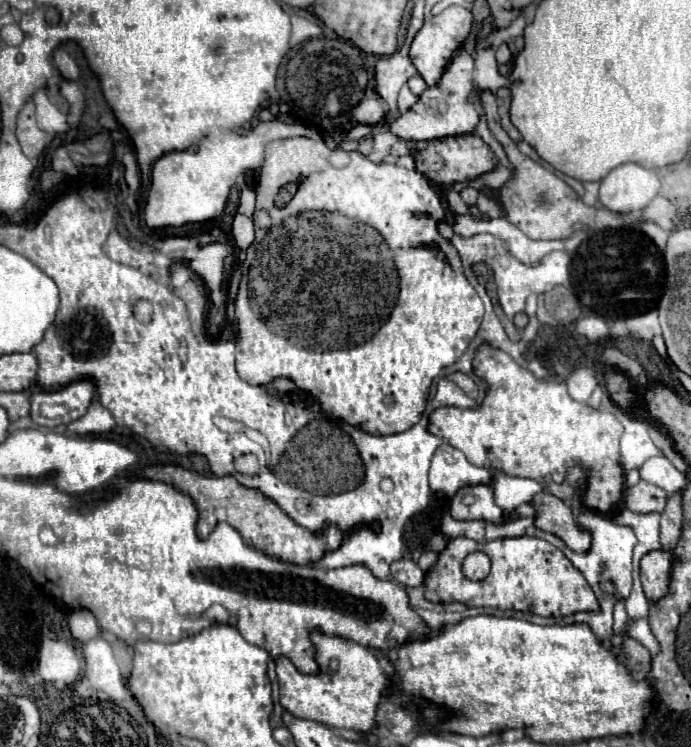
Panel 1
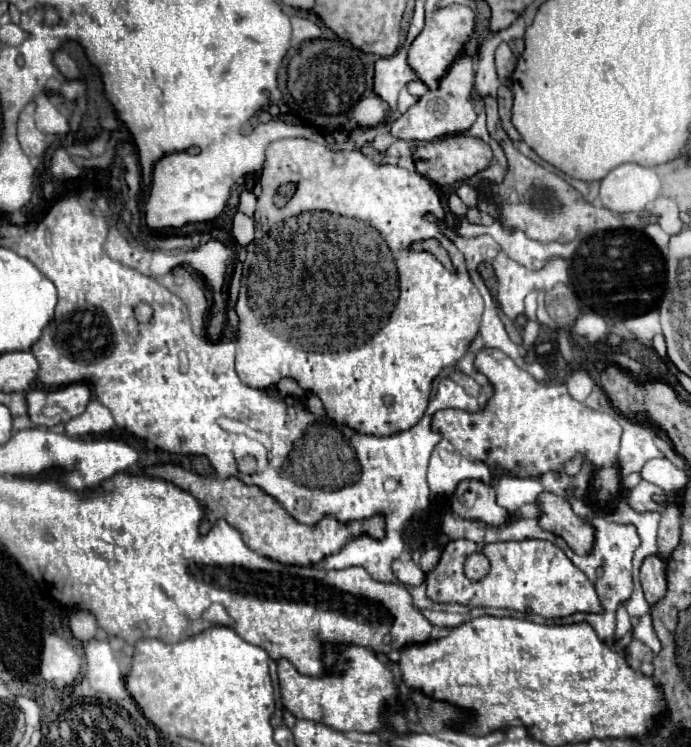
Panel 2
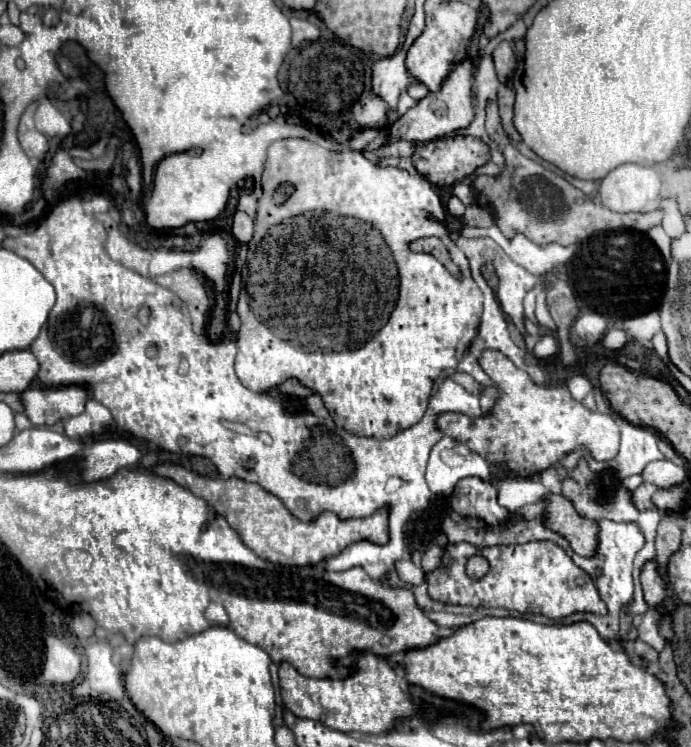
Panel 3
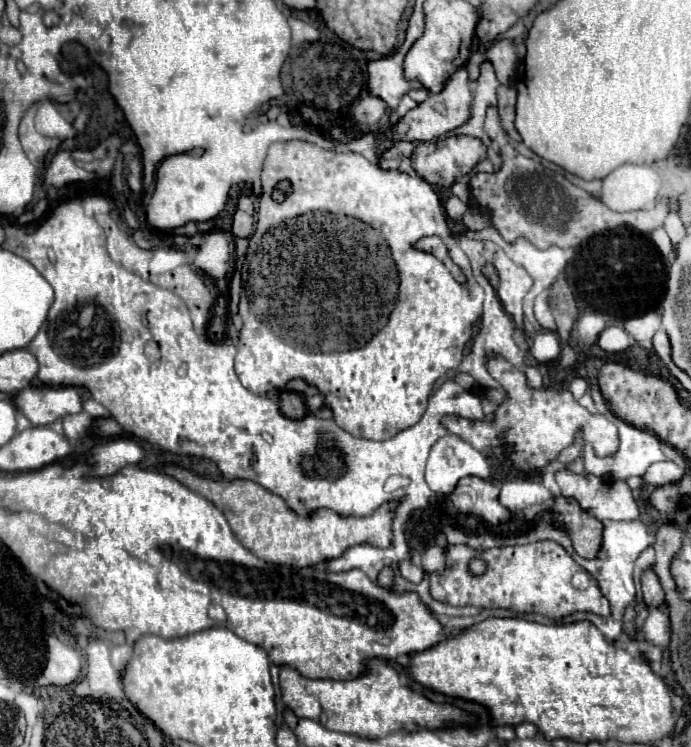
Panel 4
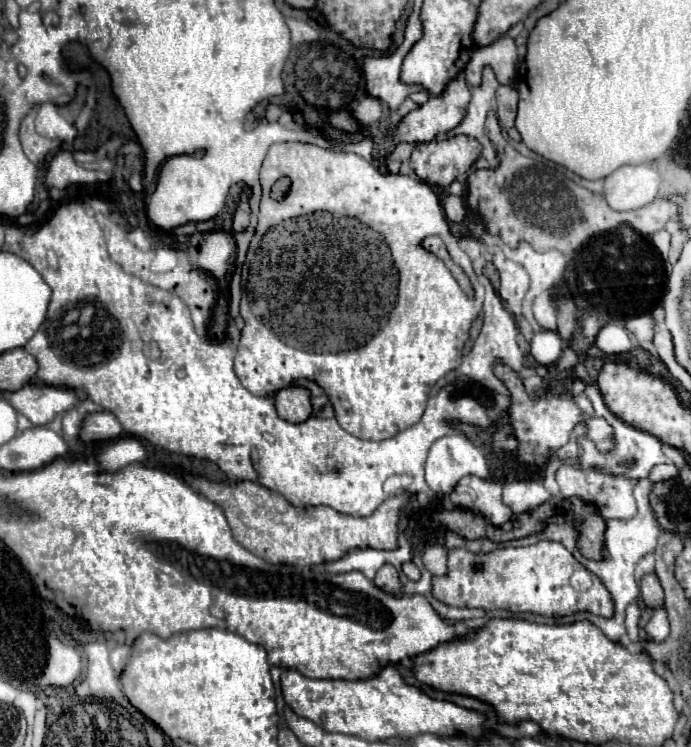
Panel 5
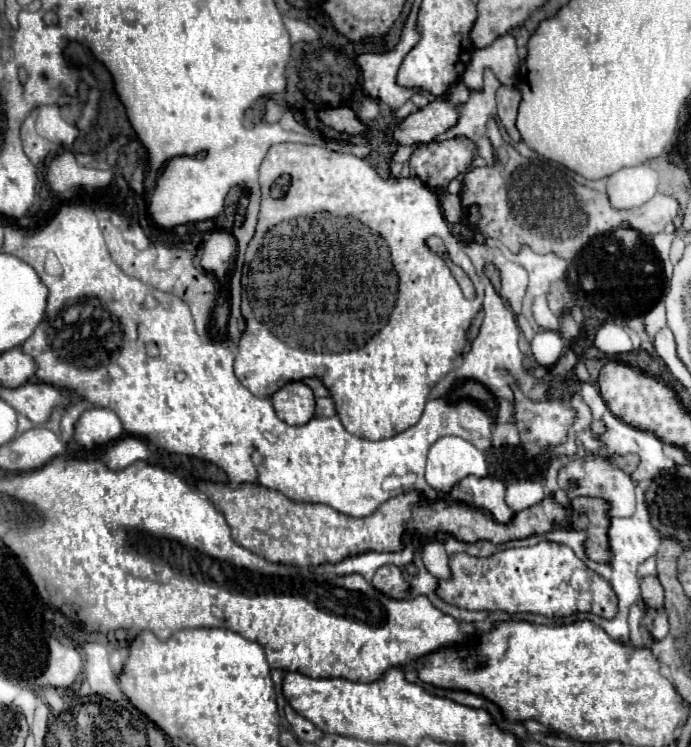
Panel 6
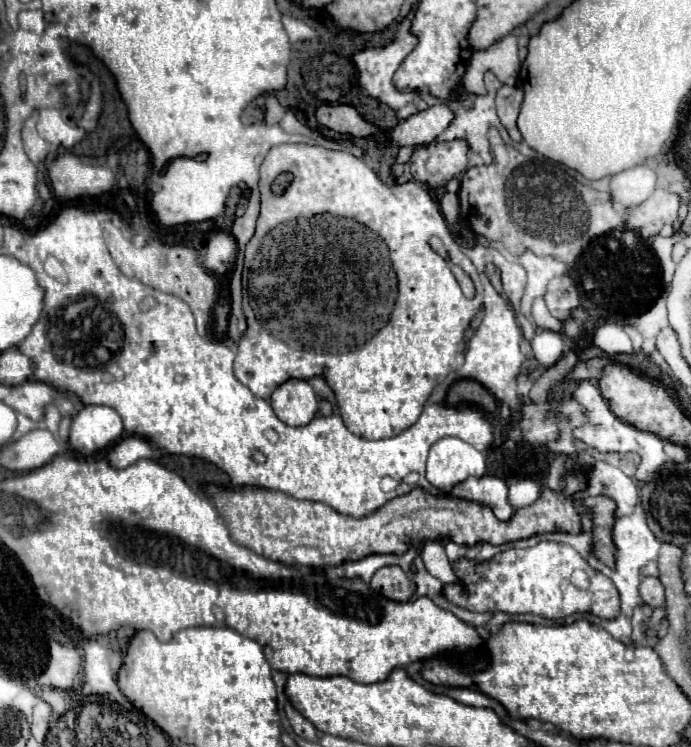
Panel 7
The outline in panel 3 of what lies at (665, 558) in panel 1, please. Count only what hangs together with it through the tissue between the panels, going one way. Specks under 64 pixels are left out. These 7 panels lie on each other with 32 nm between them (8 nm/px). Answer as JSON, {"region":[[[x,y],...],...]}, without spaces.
{"region":[[[648,560],[640,572],[640,582],[644,590],[644,598],[648,606],[658,606],[666,598],[666,584],[660,574],[660,564],[656,560]]]}

